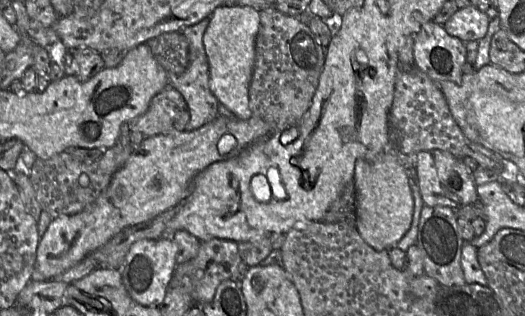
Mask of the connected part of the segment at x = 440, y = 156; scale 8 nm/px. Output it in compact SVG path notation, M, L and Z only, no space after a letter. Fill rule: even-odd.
M441 150L420 151L415 154L415 157L418 185L424 204L457 209L460 206L478 202L473 171L463 163L461 158Z

